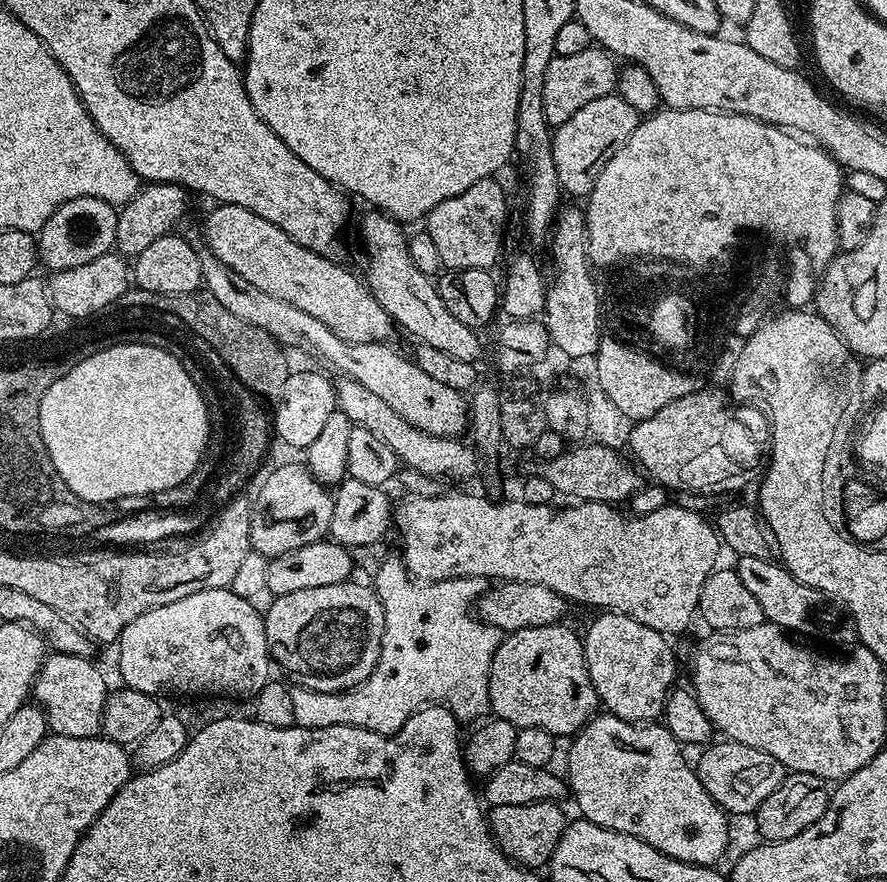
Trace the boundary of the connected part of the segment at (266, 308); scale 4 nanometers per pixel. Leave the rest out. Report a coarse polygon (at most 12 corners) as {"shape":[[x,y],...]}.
{"shape":[[206,246],[203,287],[285,349],[317,352],[426,434],[469,427],[465,393],[391,343],[348,344]]}

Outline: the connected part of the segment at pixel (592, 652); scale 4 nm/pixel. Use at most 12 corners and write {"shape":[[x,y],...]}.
{"shape":[[604,610],[585,632],[597,701],[631,724],[664,714],[665,633]]}

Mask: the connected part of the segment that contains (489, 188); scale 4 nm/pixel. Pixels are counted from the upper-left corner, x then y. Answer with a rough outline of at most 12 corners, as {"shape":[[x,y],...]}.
{"shape":[[498,181],[438,202],[426,230],[445,269],[495,269],[508,196]]}

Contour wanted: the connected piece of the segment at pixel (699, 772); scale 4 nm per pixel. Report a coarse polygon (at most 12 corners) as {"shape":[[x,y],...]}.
{"shape":[[713,743],[696,777],[725,813],[751,817],[783,782],[778,758]]}

